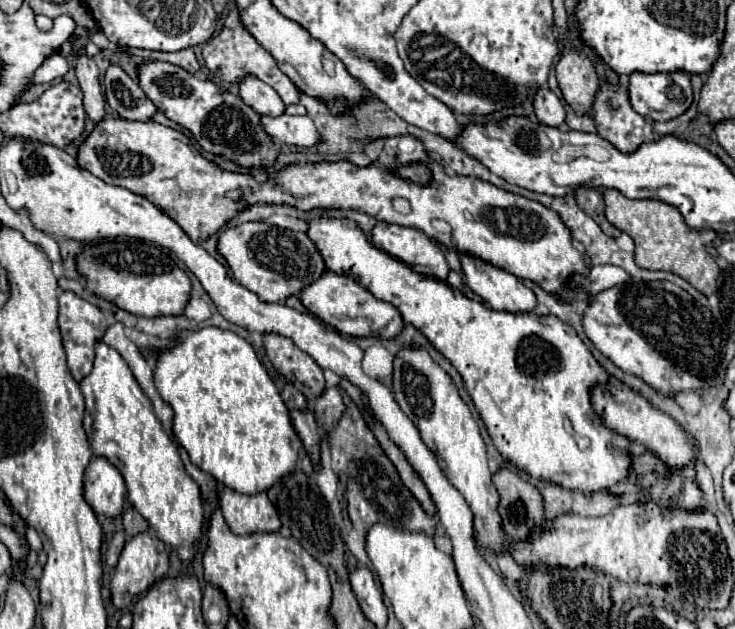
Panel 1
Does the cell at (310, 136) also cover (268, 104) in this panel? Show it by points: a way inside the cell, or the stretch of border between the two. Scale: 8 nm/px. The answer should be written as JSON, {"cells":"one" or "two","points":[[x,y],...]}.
{"cells":"two","points":[[259,114],[267,115],[270,117],[278,117],[278,115],[281,115],[285,112]]}

